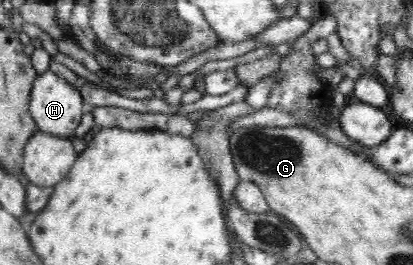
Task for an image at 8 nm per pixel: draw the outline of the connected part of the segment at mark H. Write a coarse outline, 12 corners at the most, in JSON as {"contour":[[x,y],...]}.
{"contour":[[51,70],[36,76],[29,113],[37,132],[71,138],[86,105]]}

